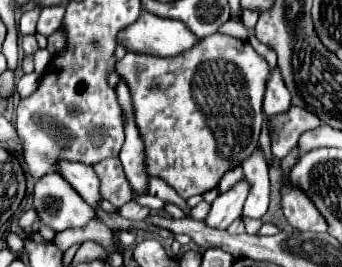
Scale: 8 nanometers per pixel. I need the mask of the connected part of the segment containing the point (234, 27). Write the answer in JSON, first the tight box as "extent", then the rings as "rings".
{"extent":[219,20,247,40],"rings":[[[229,20],[229,22],[225,22],[225,24],[219,28],[221,34],[229,34],[229,36],[235,36],[235,38],[241,38],[241,40],[245,40],[245,34],[247,34],[245,30],[247,30],[245,24],[235,22],[235,20]]]}

